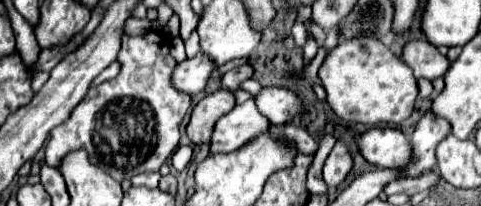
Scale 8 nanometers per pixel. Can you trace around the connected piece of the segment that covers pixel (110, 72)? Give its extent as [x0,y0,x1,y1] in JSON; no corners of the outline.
[93,62,121,86]

